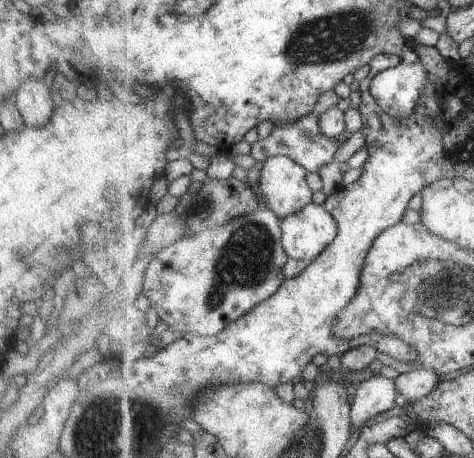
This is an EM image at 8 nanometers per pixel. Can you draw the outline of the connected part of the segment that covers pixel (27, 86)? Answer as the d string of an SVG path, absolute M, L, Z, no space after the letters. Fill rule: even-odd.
M23 80L15 90L13 101L25 126L43 126L53 112L53 102L49 97L51 89L45 87L44 80Z

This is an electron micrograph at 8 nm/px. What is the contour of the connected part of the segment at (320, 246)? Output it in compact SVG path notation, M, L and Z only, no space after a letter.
M308 204L301 212L290 214L282 220L283 248L286 249L291 259L302 260L311 264L327 247L334 242L338 235L338 221L324 205Z

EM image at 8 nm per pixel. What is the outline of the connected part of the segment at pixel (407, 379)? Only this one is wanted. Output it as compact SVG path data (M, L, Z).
M415 369L396 378L397 394L403 396L408 405L427 396L440 383L439 380L437 372Z

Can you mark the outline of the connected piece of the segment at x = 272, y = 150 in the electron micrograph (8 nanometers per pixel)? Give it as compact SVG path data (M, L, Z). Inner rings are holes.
M307 114L307 116L295 118L293 122L277 124L268 137L255 141L250 147L248 155L259 166L262 166L266 160L273 158L273 156L283 155L290 156L297 164L302 164L303 168L306 168L308 171L317 172L323 164L329 164L329 162L335 160L335 154L339 150L339 140L327 138L323 134L323 130L321 130L319 116Z

